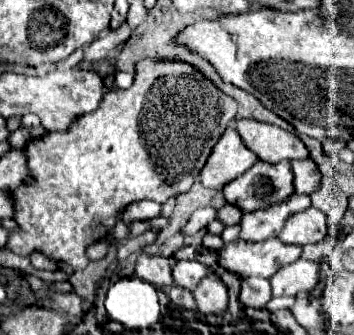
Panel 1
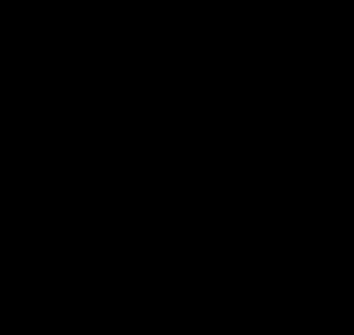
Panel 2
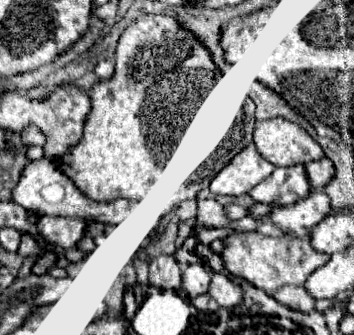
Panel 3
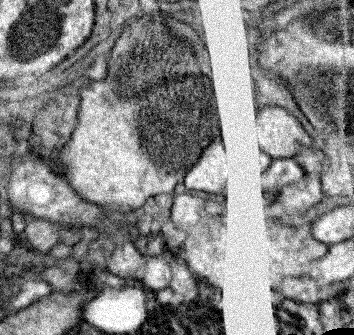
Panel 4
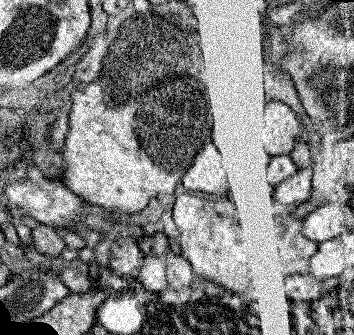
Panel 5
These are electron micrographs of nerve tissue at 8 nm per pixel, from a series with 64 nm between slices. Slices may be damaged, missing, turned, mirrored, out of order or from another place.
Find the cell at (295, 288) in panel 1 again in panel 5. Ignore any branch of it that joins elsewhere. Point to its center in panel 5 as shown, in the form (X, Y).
(336, 257)

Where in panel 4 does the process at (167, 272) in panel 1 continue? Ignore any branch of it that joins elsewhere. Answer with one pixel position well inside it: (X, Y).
(126, 262)

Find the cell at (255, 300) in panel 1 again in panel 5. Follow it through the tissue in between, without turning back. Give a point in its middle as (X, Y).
(304, 288)

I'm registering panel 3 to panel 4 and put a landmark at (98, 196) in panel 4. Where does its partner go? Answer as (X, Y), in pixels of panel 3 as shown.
(108, 195)

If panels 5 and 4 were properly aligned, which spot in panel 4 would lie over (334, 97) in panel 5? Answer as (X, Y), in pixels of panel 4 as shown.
(332, 103)

